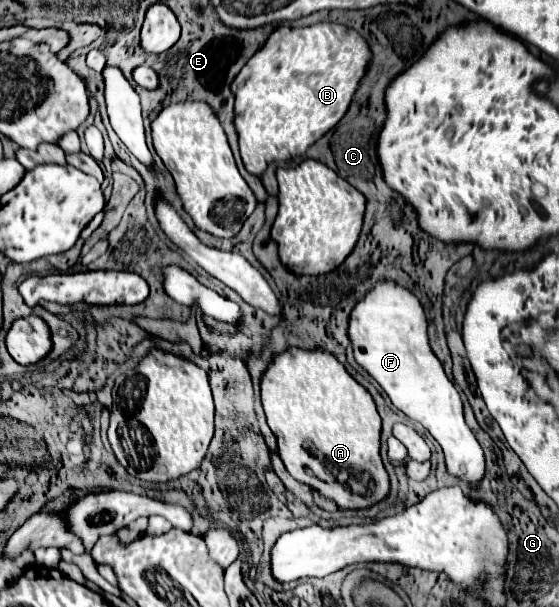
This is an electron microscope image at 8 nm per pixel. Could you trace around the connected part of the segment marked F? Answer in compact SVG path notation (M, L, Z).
M379 280L351 310L347 336L355 362L379 382L403 414L423 424L441 444L449 474L461 478L469 490L475 488L485 474L483 450L465 422L459 390L447 378L443 364L429 346L427 318L417 296L393 280Z

